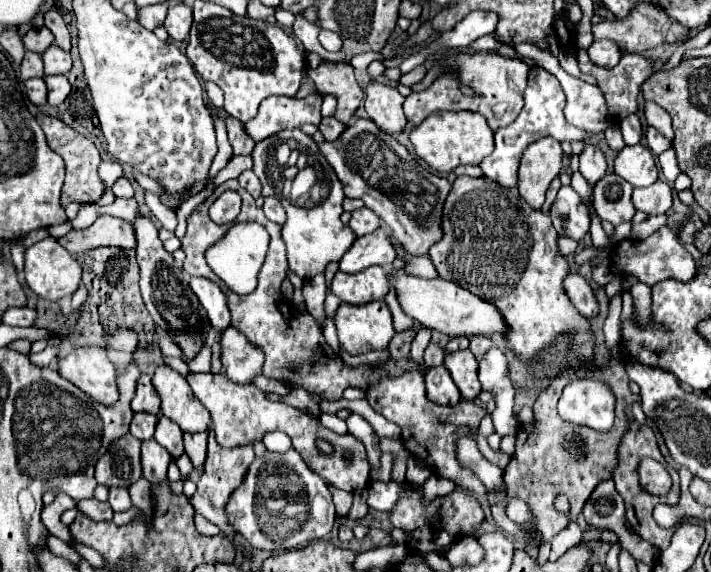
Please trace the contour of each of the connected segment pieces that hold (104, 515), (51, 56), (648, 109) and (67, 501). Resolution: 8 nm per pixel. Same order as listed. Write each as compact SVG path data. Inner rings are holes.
M94 497L78 501L76 509L82 511L84 515L88 515L94 521L108 521L108 519L112 519L112 507L108 503L102 503L102 501L94 499Z
M50 45L42 53L42 59L44 59L46 75L66 75L70 71L70 67L72 67L70 53L62 51L58 45Z
M644 101L644 117L646 117L646 123L652 125L654 129L658 129L664 137L672 139L674 131L672 131L672 123L670 123L670 115L656 103L652 101Z
M56 493L56 499L42 509L42 523L44 523L44 527L46 527L52 535L56 535L58 539L62 539L62 541L68 543L68 545L76 545L76 539L70 537L70 531L68 531L68 527L60 521L60 517L66 509L72 509L74 505L76 505L76 501L74 501L70 495L66 495L66 493Z

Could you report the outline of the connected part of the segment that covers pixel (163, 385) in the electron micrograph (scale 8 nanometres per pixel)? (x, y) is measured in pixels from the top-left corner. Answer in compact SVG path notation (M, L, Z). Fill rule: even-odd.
M162 365L156 369L152 383L162 399L162 415L180 425L182 431L208 431L212 427L212 417L208 409L192 395L192 389L186 383L186 377Z

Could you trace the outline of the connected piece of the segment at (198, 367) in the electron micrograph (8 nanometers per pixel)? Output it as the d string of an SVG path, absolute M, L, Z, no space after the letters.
M204 347L198 355L193 359L186 359L186 365L190 371L210 371L212 365L210 365L210 357L212 357L211 348Z

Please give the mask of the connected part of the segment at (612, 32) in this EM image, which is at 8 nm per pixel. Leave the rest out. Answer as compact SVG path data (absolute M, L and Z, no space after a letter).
M638 3L636 9L626 17L626 19L616 19L616 21L608 21L604 19L600 25L594 25L592 27L592 35L594 39L604 39L608 37L610 41L618 43L618 47L622 51L628 51L628 53L642 53L650 47L658 47L658 45L664 45L664 43L678 43L678 41L684 41L686 39L686 29L682 25L678 25L676 21L672 21L664 11L660 11L658 7L652 7L652 5L646 5L646 3Z

